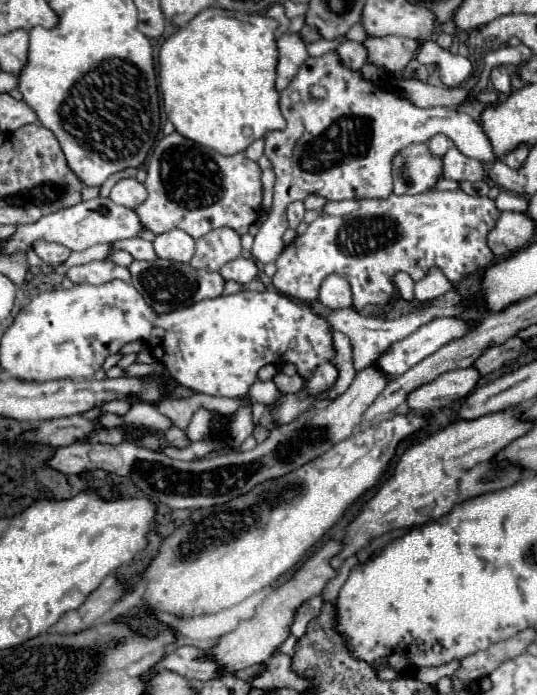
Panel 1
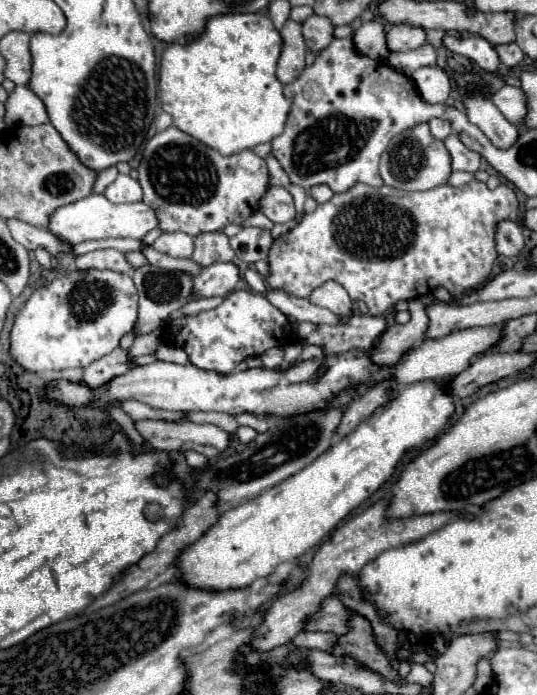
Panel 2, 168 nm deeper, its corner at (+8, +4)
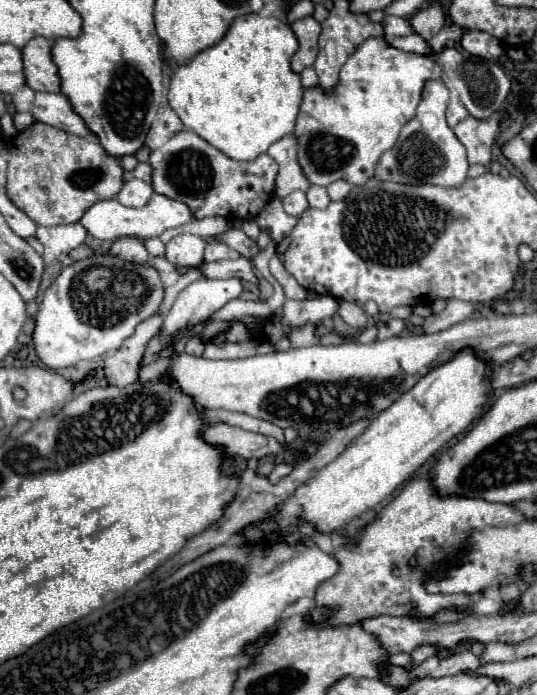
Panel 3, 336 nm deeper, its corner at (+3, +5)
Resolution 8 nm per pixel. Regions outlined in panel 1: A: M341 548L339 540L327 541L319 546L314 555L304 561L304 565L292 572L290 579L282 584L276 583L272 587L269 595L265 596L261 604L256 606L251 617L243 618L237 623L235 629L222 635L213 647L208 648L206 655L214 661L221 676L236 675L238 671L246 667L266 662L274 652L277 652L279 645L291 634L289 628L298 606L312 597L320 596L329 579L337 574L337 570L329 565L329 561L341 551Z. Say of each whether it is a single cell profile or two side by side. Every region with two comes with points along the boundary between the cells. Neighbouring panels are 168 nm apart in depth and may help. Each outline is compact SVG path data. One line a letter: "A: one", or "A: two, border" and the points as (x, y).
A: one

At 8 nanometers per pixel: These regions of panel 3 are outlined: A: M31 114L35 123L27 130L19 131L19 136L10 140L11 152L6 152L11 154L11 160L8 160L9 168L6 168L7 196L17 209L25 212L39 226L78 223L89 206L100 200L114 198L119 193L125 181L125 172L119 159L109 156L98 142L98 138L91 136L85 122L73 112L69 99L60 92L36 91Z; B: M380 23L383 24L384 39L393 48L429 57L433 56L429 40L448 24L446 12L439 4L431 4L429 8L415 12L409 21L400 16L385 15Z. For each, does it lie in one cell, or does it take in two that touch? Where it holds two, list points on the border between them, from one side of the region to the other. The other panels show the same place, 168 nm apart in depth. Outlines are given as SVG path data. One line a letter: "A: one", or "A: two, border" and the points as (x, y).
A: two, border (35, 121), (48, 123), (76, 135), (90, 136)
B: two, border (409, 21), (410, 27), (427, 43)

